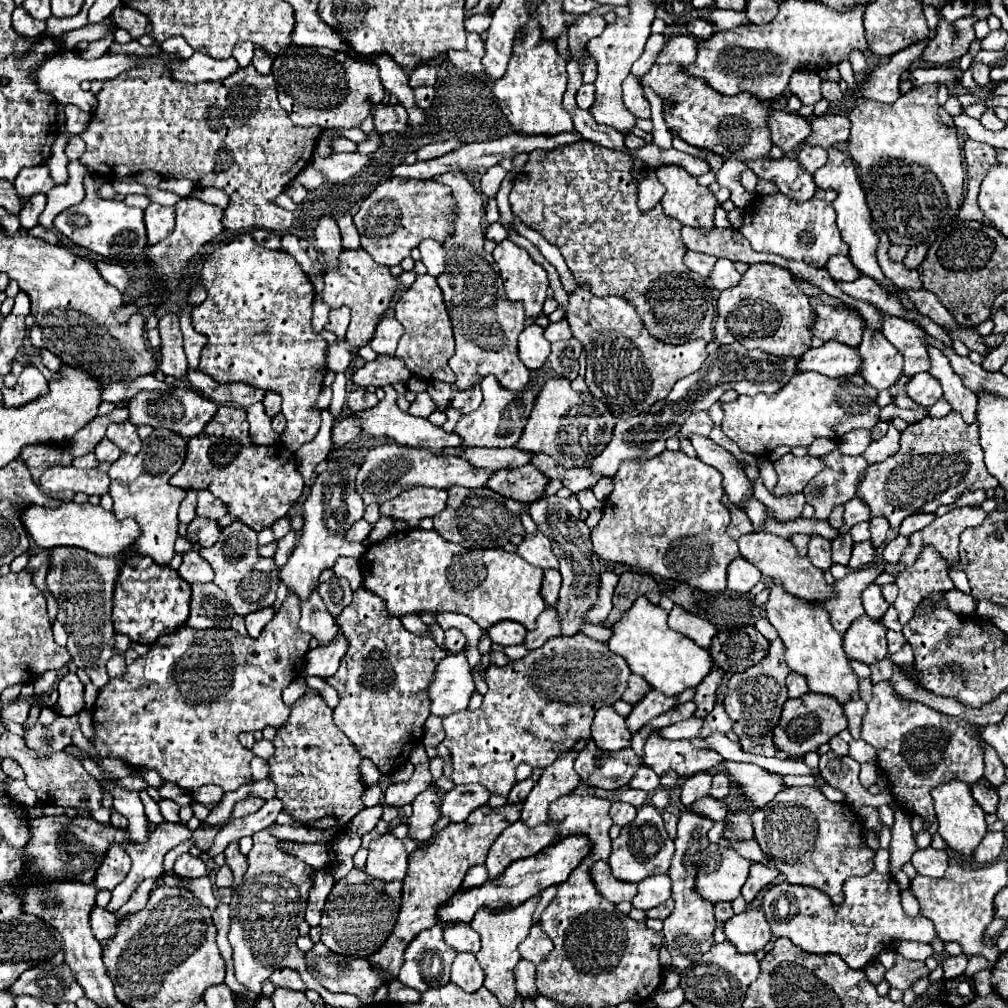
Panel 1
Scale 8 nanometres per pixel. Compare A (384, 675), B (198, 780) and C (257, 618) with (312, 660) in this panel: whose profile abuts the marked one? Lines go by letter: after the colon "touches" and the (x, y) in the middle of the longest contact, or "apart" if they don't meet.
A: touches (343, 657)
B: touches (303, 661)
C: apart

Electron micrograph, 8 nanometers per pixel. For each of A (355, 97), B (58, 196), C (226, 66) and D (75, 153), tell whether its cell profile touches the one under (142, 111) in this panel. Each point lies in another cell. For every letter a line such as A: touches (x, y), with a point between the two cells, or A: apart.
A: touches (286, 110)
B: touches (82, 164)
C: touches (193, 83)
D: touches (85, 146)

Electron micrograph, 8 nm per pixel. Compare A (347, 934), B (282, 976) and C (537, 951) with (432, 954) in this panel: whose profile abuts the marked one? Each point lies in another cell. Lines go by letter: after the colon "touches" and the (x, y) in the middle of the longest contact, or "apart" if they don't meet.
A: apart
B: apart
C: apart

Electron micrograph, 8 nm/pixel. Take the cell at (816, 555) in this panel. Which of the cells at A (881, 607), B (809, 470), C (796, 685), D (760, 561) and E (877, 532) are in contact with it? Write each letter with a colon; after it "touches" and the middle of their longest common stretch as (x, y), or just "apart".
A: apart
B: apart
C: apart
D: touches (813, 563)
E: apart

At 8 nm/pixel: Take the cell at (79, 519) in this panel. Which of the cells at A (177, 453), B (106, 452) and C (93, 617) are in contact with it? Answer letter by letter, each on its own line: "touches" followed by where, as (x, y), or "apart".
A: touches (135, 520)
B: apart
C: touches (85, 550)

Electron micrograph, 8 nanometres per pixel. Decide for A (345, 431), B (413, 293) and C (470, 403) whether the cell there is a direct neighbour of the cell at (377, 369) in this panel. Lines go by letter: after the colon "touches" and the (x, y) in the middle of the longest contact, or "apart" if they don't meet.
A: apart
B: touches (404, 364)
C: apart

